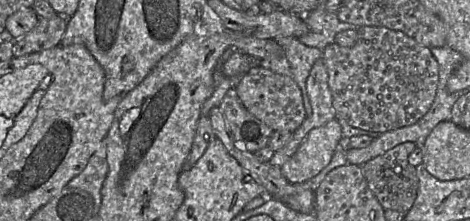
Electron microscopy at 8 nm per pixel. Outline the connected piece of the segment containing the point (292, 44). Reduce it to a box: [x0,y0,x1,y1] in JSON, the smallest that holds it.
[260,37,323,97]

